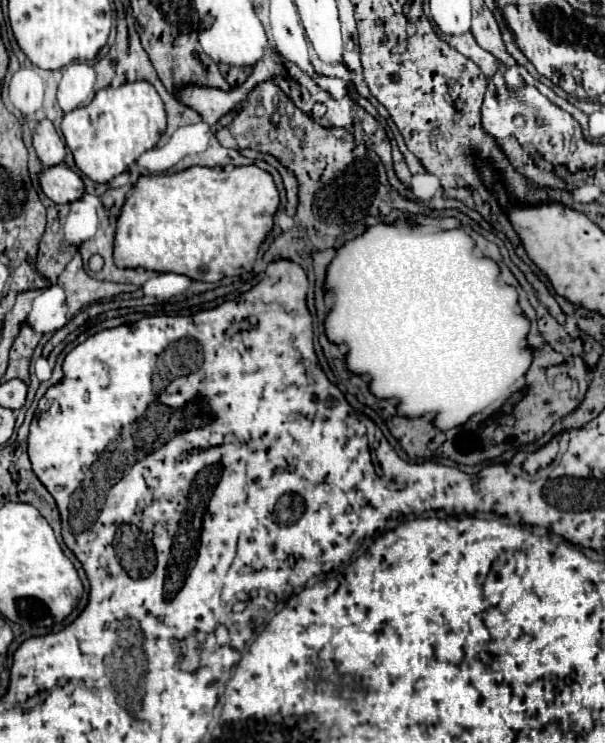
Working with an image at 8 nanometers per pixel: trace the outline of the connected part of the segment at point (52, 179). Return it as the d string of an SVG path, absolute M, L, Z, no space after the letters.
M65 163L55 167L43 167L41 189L55 203L73 203L81 199L81 195L85 195L83 179Z

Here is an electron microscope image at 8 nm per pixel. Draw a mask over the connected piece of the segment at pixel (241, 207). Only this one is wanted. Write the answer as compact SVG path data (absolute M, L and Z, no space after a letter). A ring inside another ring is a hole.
M257 165L247 167L189 167L173 175L139 177L133 193L127 197L115 237L113 259L117 267L143 267L161 273L181 273L195 281L219 281L223 277L251 271L261 243L273 229L273 215L281 199L271 173Z

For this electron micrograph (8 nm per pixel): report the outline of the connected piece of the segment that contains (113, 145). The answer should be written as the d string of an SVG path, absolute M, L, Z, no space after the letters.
M147 81L99 89L87 107L65 113L61 131L77 167L93 181L107 183L121 175L137 157L157 145L165 131L165 109L159 93Z

